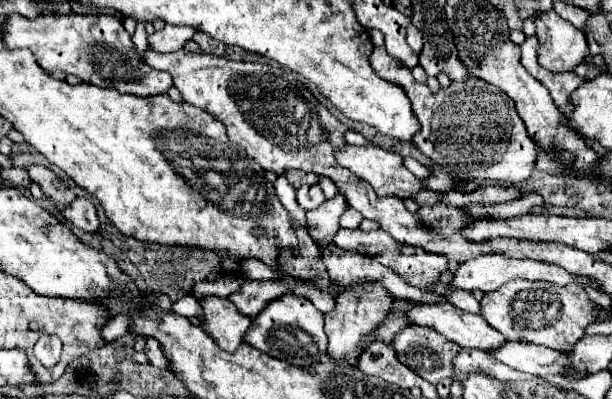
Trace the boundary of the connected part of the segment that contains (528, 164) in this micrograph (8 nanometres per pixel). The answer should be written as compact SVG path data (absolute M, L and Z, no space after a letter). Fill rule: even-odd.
M384 47L374 49L370 55L370 65L376 75L400 85L410 97L414 105L412 111L422 125L414 137L414 143L436 165L452 171L452 175L460 179L498 181L504 185L518 185L532 175L536 163L536 143L530 139L512 99L498 87L488 85L476 75L468 75L466 81L440 87L438 93L432 93L428 85L416 83L410 69L402 61L390 57ZM508 123L512 123L510 137Z

